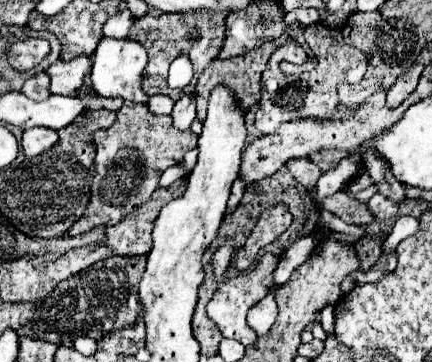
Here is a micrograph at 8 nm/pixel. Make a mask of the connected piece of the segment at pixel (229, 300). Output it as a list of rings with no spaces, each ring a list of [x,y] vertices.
[[[265,252],[257,266],[251,268],[251,272],[247,274],[241,274],[237,278],[229,278],[227,282],[219,284],[219,288],[215,290],[211,302],[207,304],[207,316],[219,326],[219,330],[223,332],[225,338],[233,338],[233,340],[239,340],[243,346],[251,346],[253,342],[257,340],[257,334],[247,324],[246,316],[249,308],[253,304],[257,304],[259,300],[263,300],[269,292],[273,290],[279,290],[279,286],[275,284],[275,278],[273,278],[273,272],[279,264],[279,256],[271,254],[271,252]]]

